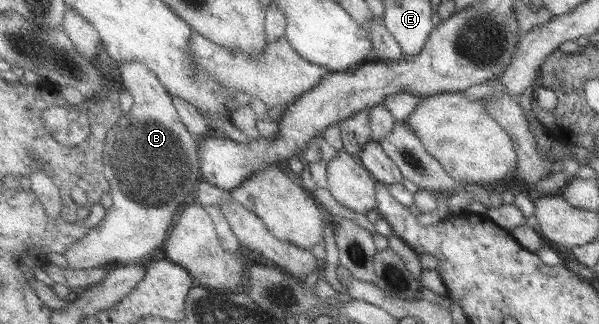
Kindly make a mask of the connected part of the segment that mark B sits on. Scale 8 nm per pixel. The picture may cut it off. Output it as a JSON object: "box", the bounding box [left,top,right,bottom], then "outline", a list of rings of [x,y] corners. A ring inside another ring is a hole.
{"box":[64,62,202,269],"outline":[[[127,62],[119,65],[120,78],[125,90],[132,96],[133,105],[126,116],[118,122],[107,138],[105,176],[111,187],[113,205],[106,210],[105,217],[98,225],[91,227],[89,234],[76,242],[64,255],[68,269],[89,269],[92,267],[114,266],[136,263],[140,258],[150,256],[174,228],[174,220],[179,220],[178,210],[186,202],[202,178],[196,135],[187,129],[179,111],[175,107],[174,97],[167,87],[159,81],[156,73],[144,63]]]}

